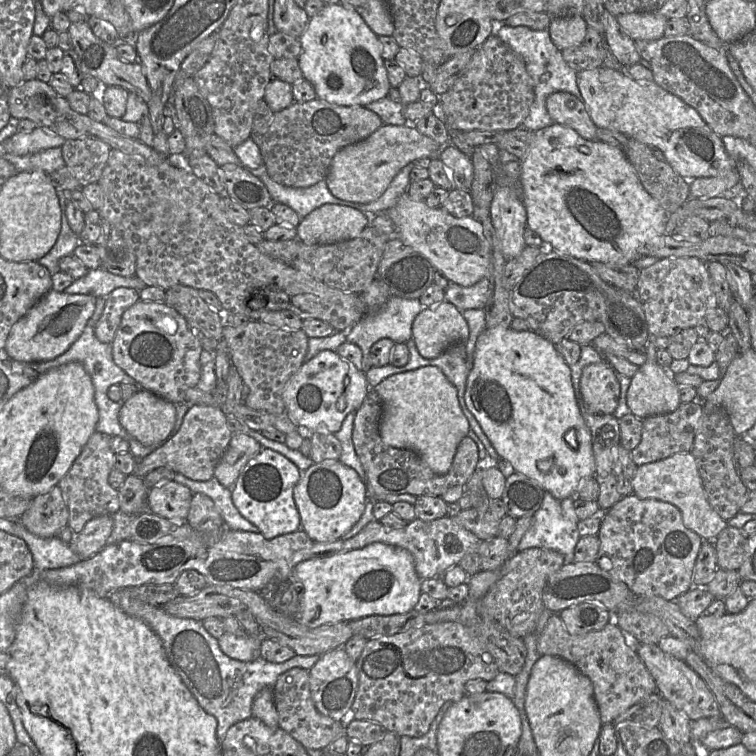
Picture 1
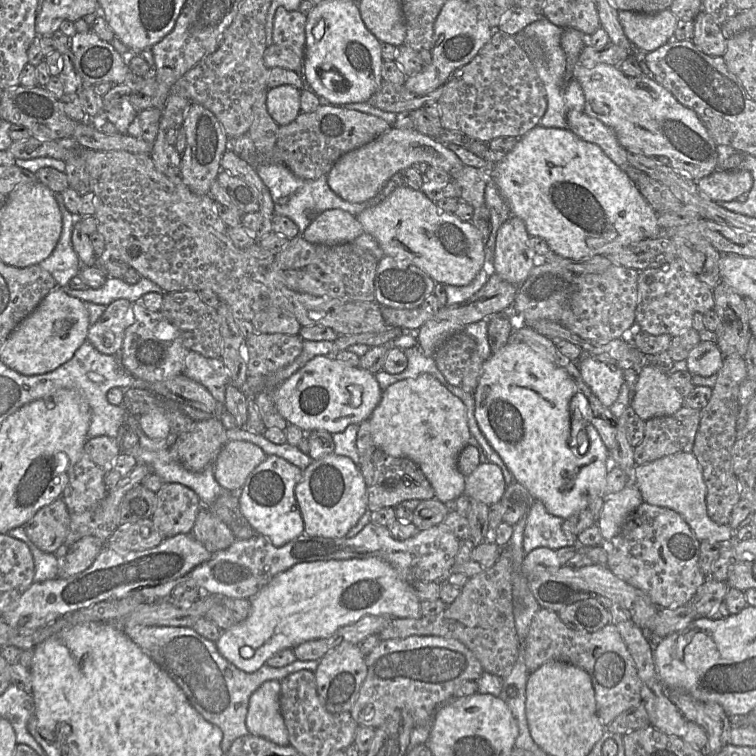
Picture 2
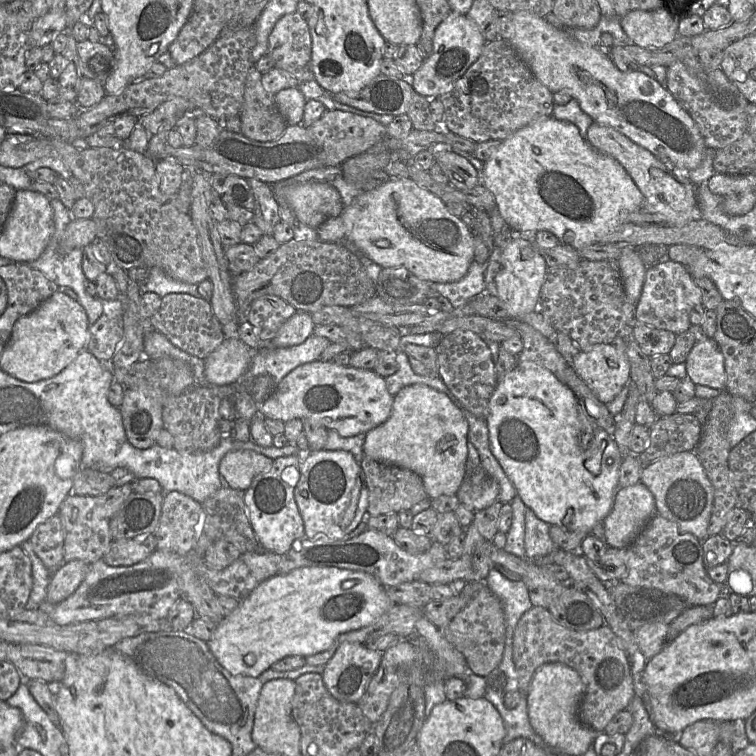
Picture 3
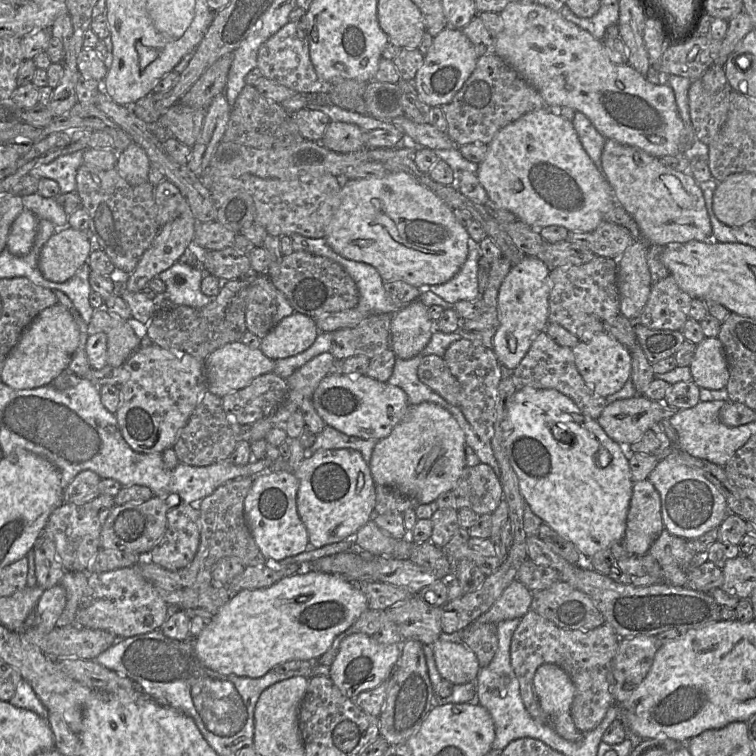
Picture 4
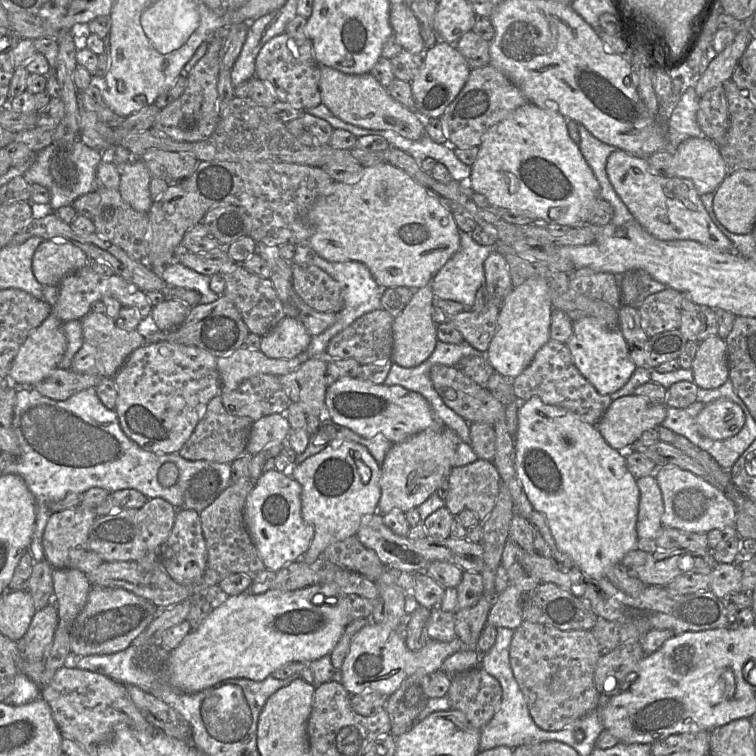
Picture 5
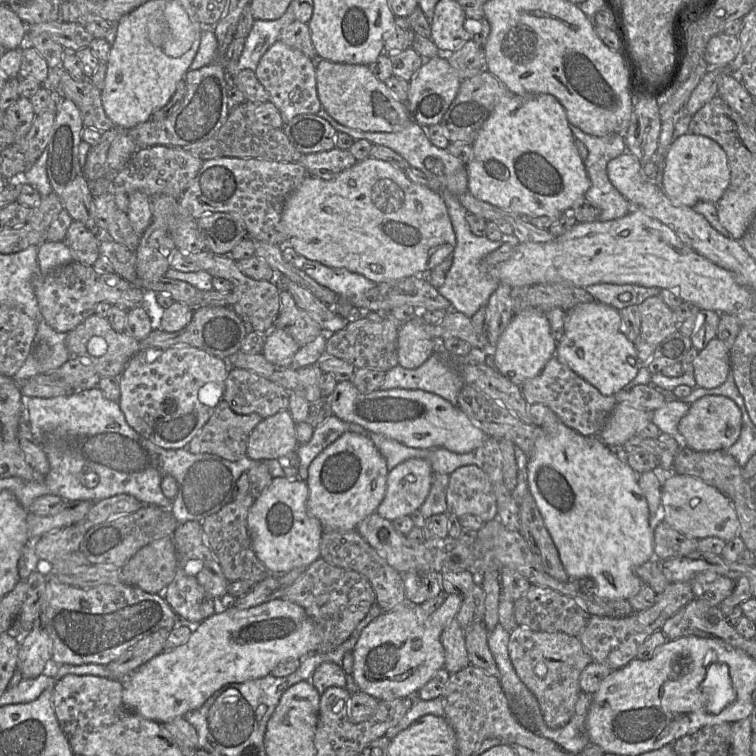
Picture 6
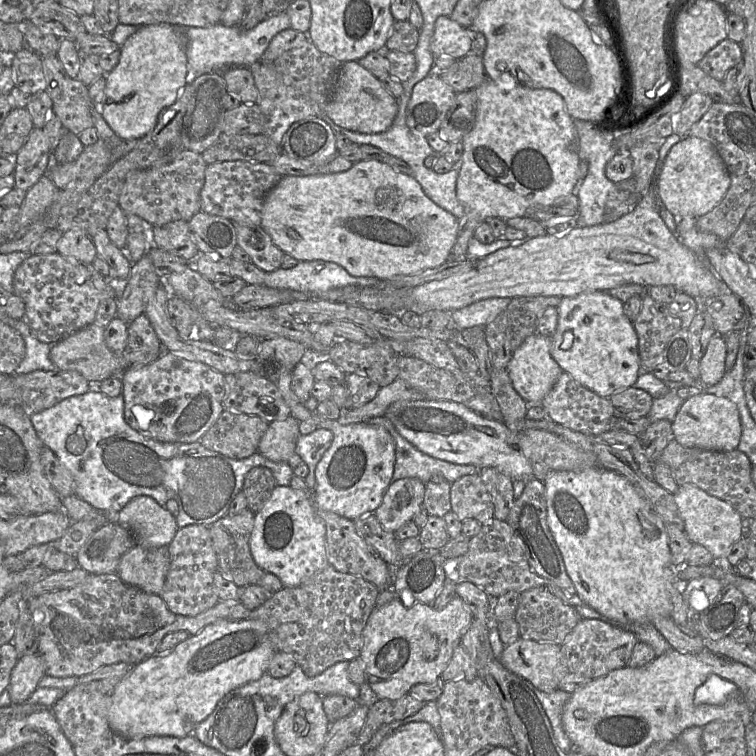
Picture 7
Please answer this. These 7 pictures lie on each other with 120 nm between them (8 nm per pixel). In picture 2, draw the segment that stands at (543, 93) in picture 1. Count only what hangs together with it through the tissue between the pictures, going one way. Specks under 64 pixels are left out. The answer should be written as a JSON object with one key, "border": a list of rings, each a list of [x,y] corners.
{"border":[[[547,18],[528,25],[515,37],[529,56],[546,91],[547,109],[539,125],[546,128],[566,129],[566,115],[570,110],[584,111],[585,98],[577,79],[565,84],[566,56],[560,46],[560,37],[564,28],[551,23]]]}

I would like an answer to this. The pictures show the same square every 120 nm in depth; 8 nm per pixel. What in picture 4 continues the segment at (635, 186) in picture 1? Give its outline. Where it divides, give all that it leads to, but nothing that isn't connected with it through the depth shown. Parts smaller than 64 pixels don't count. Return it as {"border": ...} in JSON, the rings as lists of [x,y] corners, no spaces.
{"border":[[[550,110],[532,111],[523,115],[517,121],[502,128],[488,144],[485,158],[479,164],[477,177],[482,187],[487,192],[489,199],[499,208],[512,212],[519,221],[531,228],[543,228],[557,225],[566,228],[569,232],[591,232],[594,231],[604,219],[604,215],[616,205],[615,195],[604,174],[596,167],[587,152],[584,150],[573,123],[557,112]]]}

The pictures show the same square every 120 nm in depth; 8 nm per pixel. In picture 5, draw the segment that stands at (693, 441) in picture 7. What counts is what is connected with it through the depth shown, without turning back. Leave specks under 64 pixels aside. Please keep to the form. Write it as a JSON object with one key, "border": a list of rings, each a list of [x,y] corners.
{"border":[[[719,399],[706,404],[698,414],[696,423],[702,436],[725,440],[739,433],[745,420],[745,413],[739,405]]]}

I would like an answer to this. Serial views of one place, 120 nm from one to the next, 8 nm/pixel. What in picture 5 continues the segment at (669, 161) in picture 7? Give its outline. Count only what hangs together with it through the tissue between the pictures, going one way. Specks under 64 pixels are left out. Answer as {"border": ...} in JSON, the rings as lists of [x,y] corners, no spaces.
{"border":[[[701,136],[680,143],[666,175],[690,180],[699,195],[704,195],[715,192],[728,172],[718,146]]]}

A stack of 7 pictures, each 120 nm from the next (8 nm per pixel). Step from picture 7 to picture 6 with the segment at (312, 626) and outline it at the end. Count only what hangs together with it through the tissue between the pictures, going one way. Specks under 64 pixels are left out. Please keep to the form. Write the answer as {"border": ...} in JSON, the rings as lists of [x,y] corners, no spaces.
{"border":[[[319,558],[291,585],[272,593],[274,599],[283,599],[301,606],[313,620],[321,638],[315,653],[328,653],[345,642],[375,603],[376,594],[369,580],[362,574],[329,564]]]}

